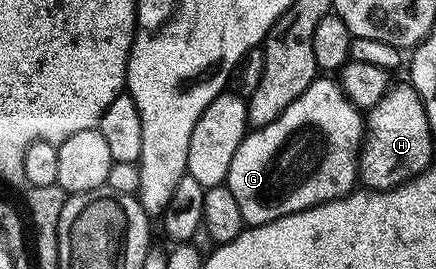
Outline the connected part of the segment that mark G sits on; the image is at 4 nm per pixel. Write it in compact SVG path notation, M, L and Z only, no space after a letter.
M317 78L274 122L249 131L230 162L226 186L242 209L245 225L269 224L284 216L294 215L321 205L342 201L353 191L362 168L362 149L366 144L366 120L352 97L332 78Z

